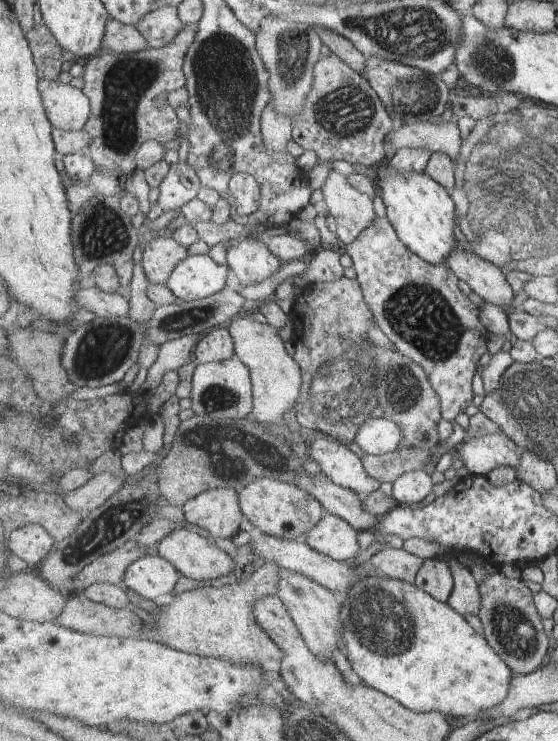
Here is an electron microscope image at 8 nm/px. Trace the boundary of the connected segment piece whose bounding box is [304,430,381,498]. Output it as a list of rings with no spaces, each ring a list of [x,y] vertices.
[[[304,430],[310,456],[332,481],[342,487],[355,490],[366,498],[379,490],[381,482],[365,470],[363,460],[339,439],[320,431]]]

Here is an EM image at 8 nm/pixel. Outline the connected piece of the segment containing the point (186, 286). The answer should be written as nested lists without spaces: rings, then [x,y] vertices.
[[[188,255],[173,270],[167,286],[177,298],[195,301],[221,292],[229,278],[229,264],[217,264],[209,255]]]

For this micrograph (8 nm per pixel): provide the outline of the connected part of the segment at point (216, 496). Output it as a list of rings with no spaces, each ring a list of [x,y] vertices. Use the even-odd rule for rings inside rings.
[[[215,488],[202,492],[183,506],[184,518],[215,538],[231,538],[239,532],[243,512],[233,488]]]

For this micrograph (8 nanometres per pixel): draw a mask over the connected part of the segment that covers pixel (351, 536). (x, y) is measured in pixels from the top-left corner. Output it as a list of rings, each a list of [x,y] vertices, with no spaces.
[[[326,514],[315,528],[307,532],[311,548],[337,561],[352,561],[360,548],[354,526],[339,516]]]

